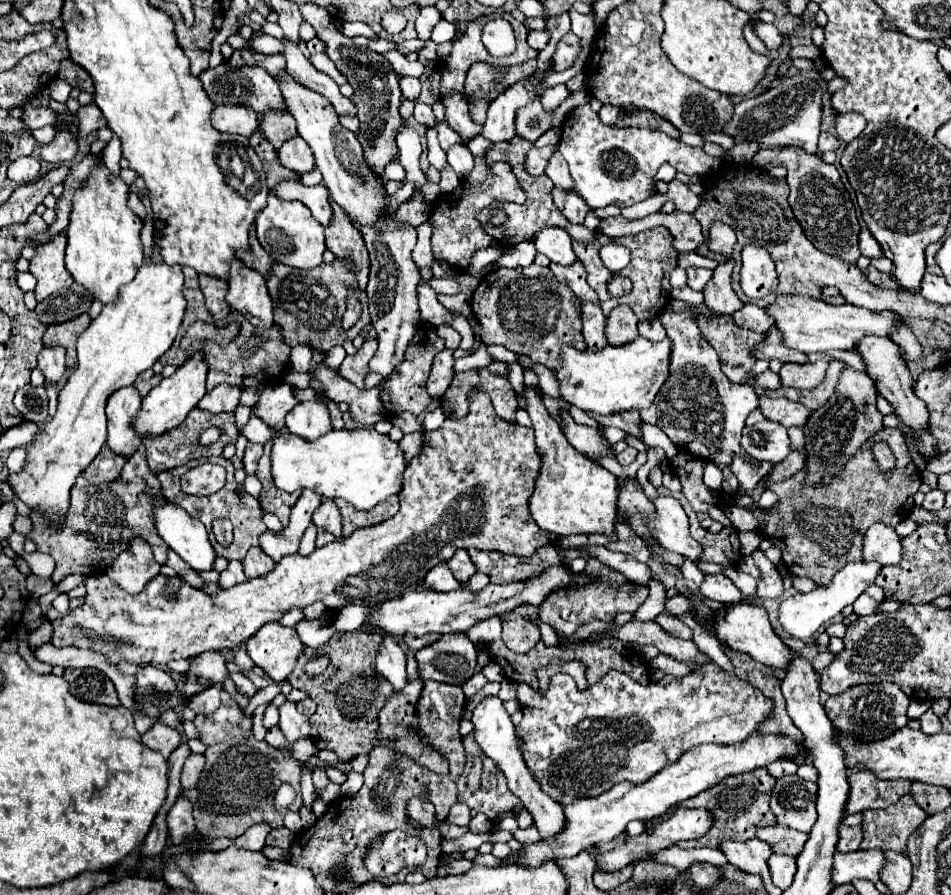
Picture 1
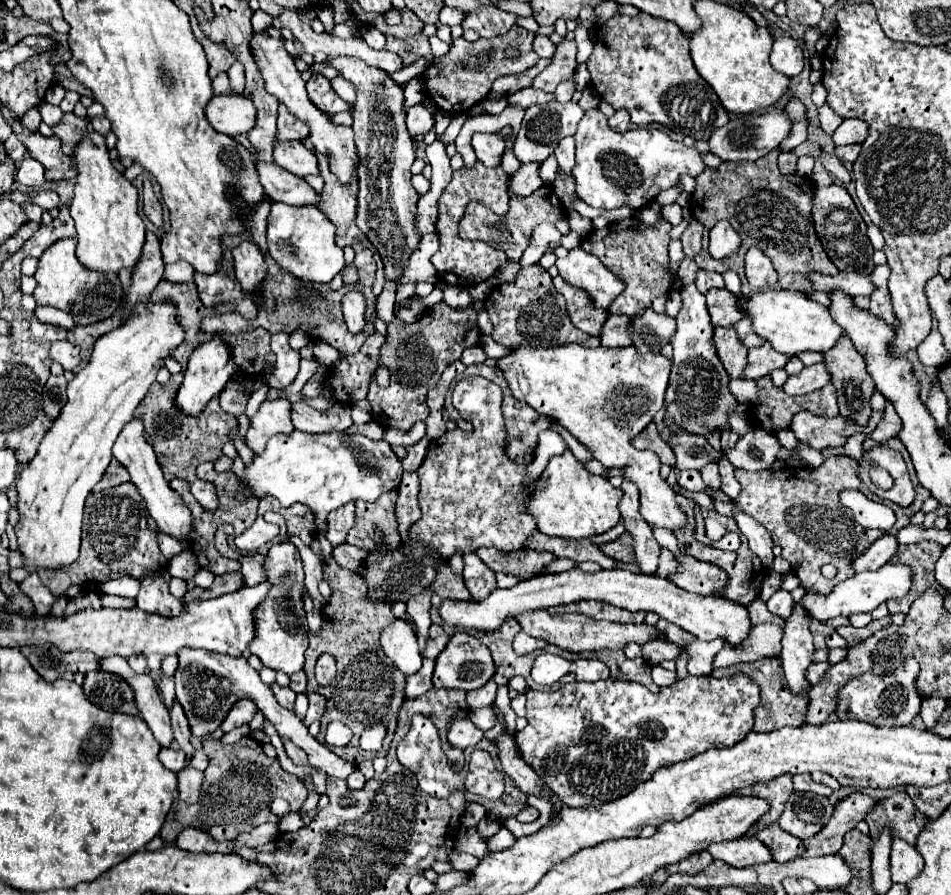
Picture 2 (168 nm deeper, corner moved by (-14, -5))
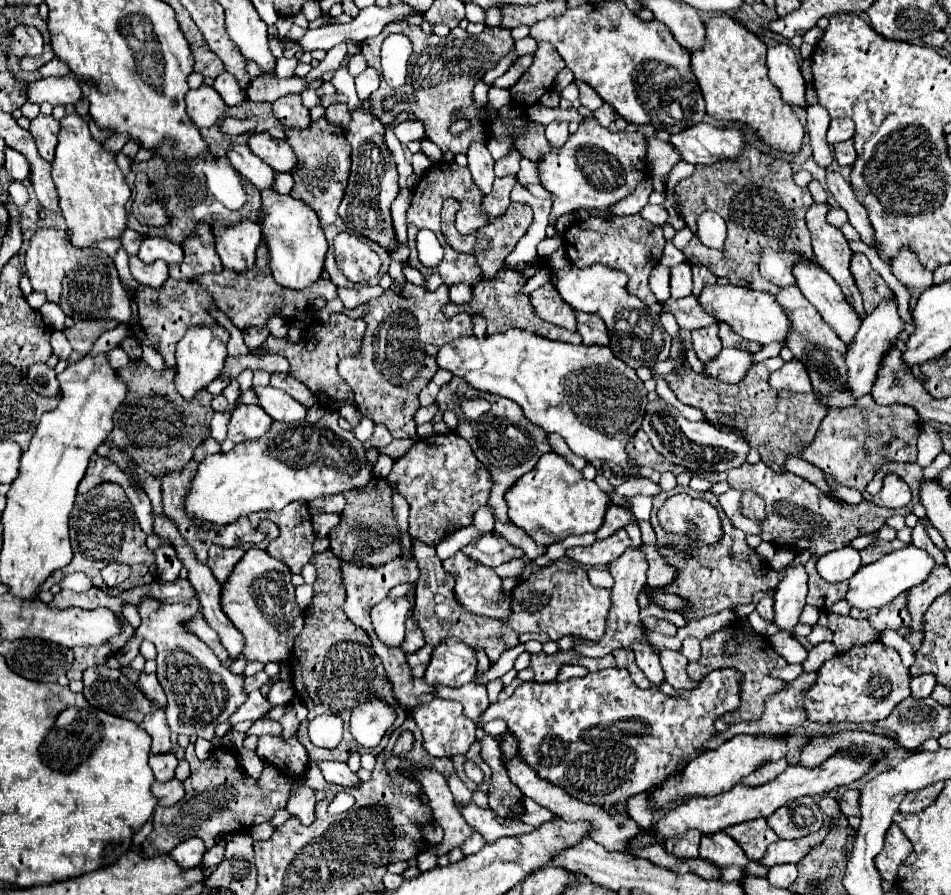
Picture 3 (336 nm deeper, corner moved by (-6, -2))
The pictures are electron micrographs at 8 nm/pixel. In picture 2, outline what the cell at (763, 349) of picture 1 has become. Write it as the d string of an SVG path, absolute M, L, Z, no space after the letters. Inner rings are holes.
M763 343L757 349L749 349L747 367L743 369L743 379L757 379L769 375L775 369L783 369L789 361L787 355L779 355L769 343Z

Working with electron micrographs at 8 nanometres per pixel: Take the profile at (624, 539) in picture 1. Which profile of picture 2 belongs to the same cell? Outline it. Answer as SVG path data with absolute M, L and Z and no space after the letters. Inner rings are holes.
M623 533L619 539L605 543L599 549L619 563L633 563L633 547L631 547L631 535L629 533Z

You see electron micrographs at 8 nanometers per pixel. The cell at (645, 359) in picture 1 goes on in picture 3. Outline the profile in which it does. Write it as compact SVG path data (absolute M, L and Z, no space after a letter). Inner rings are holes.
M511 328L505 334L463 338L445 344L437 354L439 368L463 376L473 388L517 402L525 416L545 432L557 432L587 462L603 460L633 468L625 444L641 428L647 388L637 372L613 356L607 346L573 346Z

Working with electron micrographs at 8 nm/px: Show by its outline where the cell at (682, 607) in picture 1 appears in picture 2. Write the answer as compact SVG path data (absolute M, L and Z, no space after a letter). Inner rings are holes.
M581 569L563 571L557 575L537 575L527 581L519 581L515 587L509 589L495 589L485 601L481 603L453 603L443 601L439 615L443 617L445 625L461 627L461 629L475 629L475 631L493 631L501 627L501 623L507 617L515 617L523 611L535 611L535 609L547 609L557 605L567 605L583 599L595 599L605 601L615 607L623 607L627 611L655 611L659 617L683 627L691 635L695 635L701 641L713 641L717 637L723 637L731 645L739 645L751 629L751 621L747 615L747 609L743 605L731 603L723 597L703 597L689 591L683 591L681 587L673 585L667 579L661 579L657 575L641 575L641 573L629 573L623 569L601 569L599 573L583 573Z

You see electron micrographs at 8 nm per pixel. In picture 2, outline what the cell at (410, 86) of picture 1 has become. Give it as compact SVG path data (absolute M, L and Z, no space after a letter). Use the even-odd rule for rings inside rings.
M415 105L407 111L407 129L409 129L409 135L411 139L419 137L419 135L425 135L427 131L433 129L433 113L423 105Z

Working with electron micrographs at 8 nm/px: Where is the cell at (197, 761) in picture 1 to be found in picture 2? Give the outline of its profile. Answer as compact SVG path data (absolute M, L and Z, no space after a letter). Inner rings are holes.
M187 765L183 771L177 773L177 781L179 781L179 785L177 785L179 799L185 803L197 803L199 789L203 783L203 773Z

